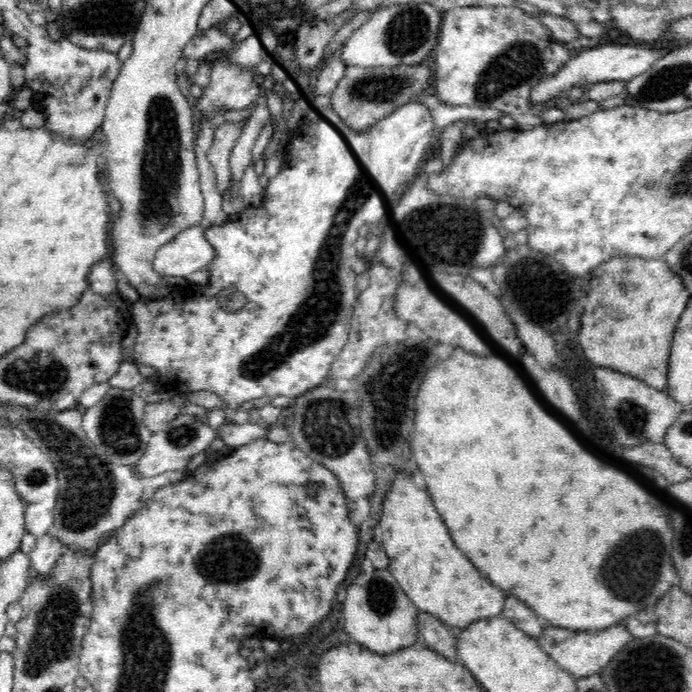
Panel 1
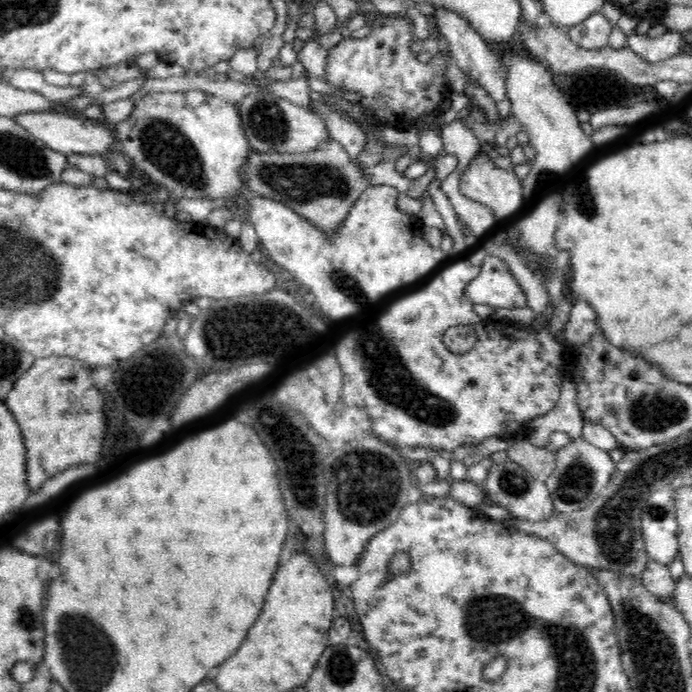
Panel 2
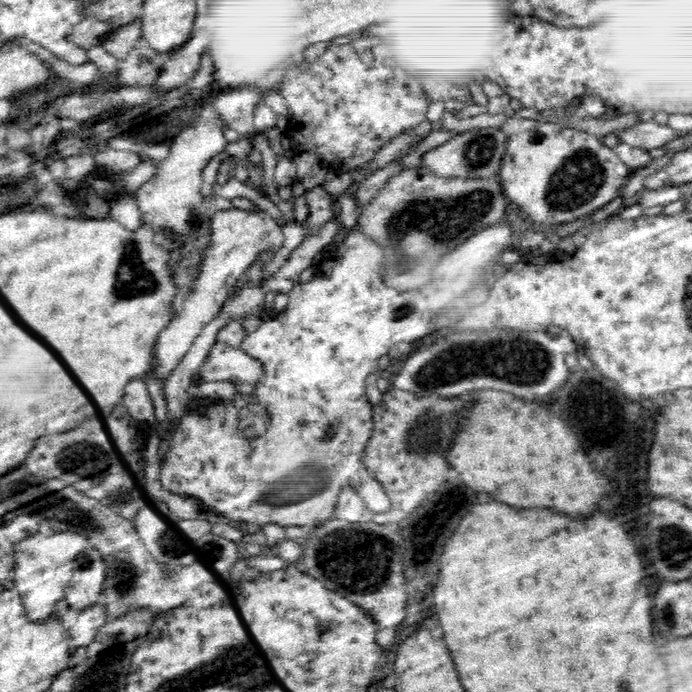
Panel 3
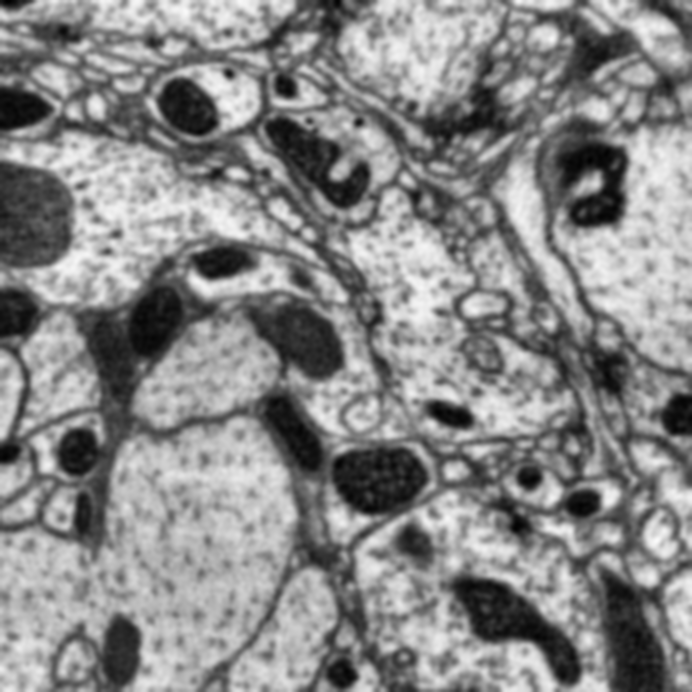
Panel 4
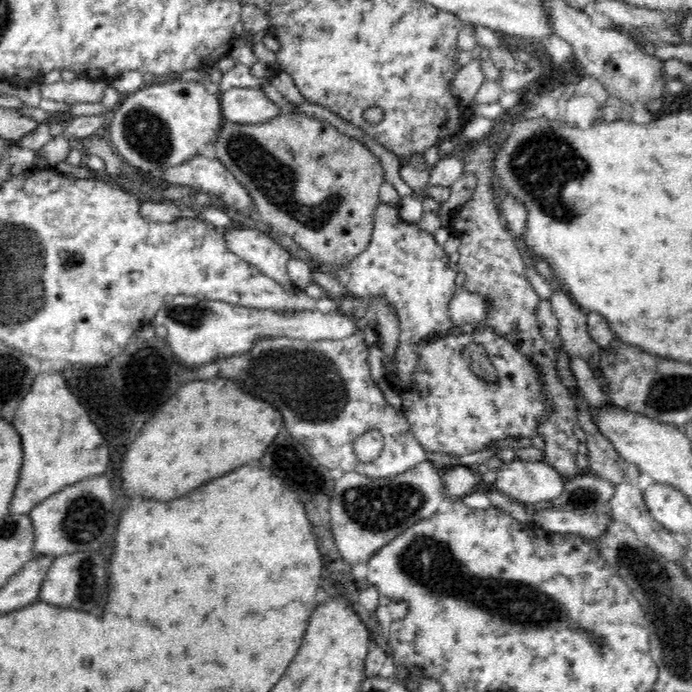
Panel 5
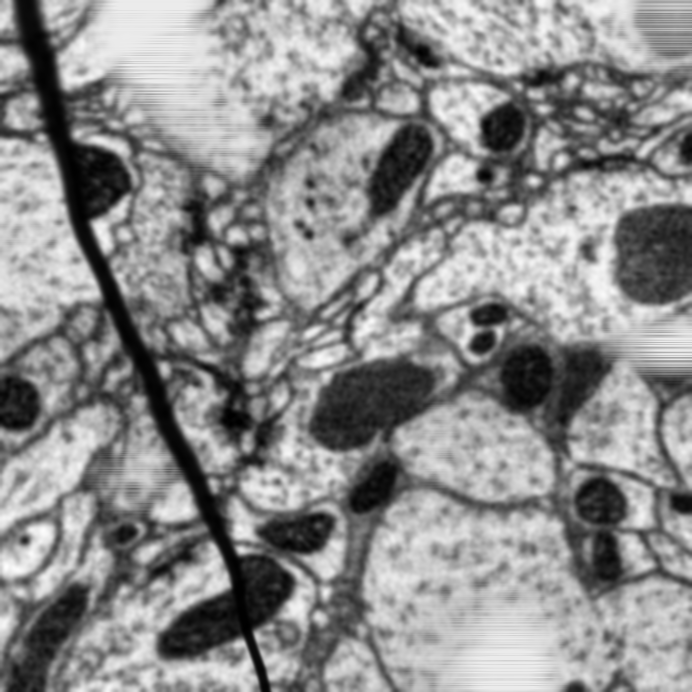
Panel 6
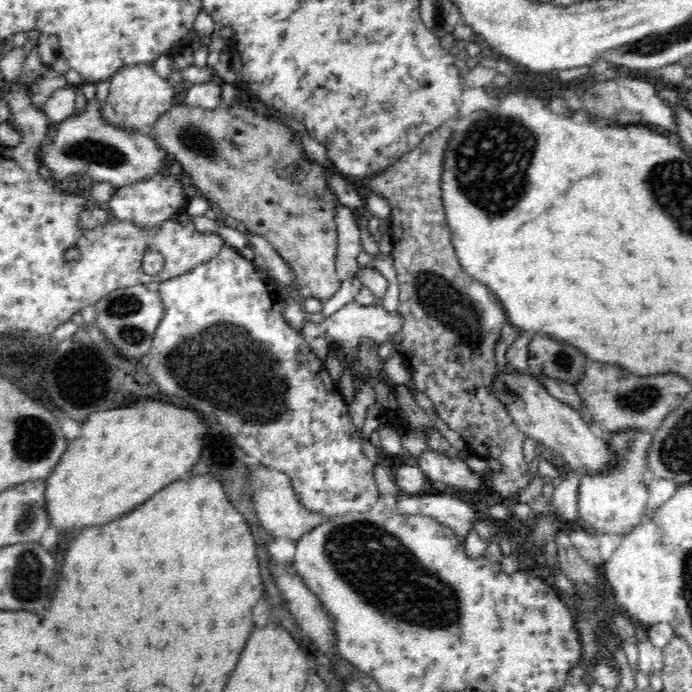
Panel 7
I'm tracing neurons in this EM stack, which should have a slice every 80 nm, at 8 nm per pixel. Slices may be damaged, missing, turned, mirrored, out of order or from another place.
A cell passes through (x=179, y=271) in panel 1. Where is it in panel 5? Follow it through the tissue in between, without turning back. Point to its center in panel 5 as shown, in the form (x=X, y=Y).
(x=466, y=308)

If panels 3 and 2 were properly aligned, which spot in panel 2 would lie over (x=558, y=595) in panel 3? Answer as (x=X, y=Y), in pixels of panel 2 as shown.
(x=154, y=520)

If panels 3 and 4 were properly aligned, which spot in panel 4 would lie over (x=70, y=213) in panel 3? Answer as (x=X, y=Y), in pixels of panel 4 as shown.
(x=689, y=129)

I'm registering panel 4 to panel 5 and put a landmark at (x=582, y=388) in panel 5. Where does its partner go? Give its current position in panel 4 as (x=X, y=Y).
(x=590, y=395)

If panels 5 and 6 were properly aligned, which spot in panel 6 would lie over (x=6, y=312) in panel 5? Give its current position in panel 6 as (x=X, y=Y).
(x=650, y=289)

